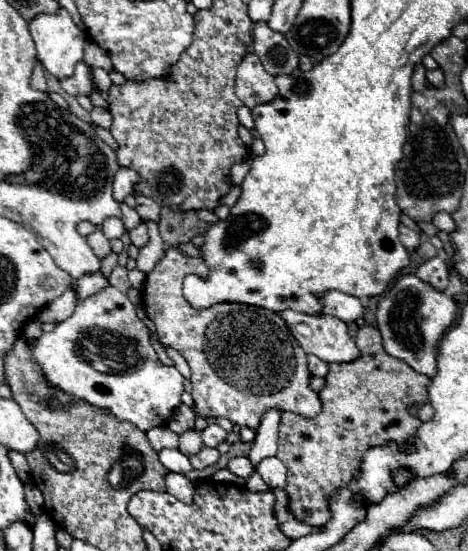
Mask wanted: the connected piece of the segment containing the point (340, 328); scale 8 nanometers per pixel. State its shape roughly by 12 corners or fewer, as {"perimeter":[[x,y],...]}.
{"perimeter":[[282,310],[306,354],[328,364],[360,356],[348,326],[330,314]]}

